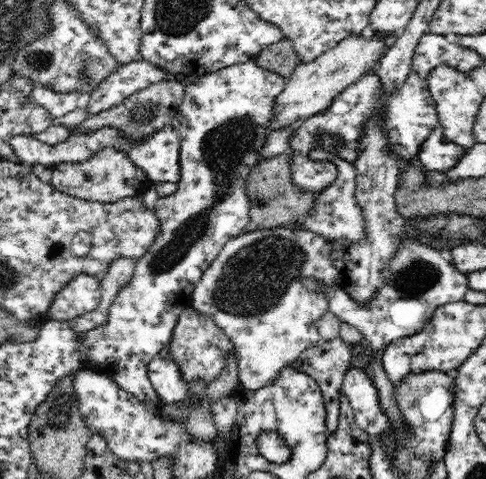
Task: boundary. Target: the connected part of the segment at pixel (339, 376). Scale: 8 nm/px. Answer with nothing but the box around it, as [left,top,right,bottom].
[292,337,352,433]

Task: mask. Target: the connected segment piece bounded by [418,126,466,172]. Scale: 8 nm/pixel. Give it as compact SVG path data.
M438 126L430 132L418 156L426 171L444 172L458 162L465 150L465 147L450 142L444 136L442 127Z

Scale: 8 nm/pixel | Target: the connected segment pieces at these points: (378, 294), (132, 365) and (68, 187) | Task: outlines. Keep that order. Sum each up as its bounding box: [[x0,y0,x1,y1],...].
[[303,234,469,353],[76,60,287,410],[51,146,156,203]]

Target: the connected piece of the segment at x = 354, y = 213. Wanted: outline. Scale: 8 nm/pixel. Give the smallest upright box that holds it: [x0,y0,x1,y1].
[300,156,364,243]

